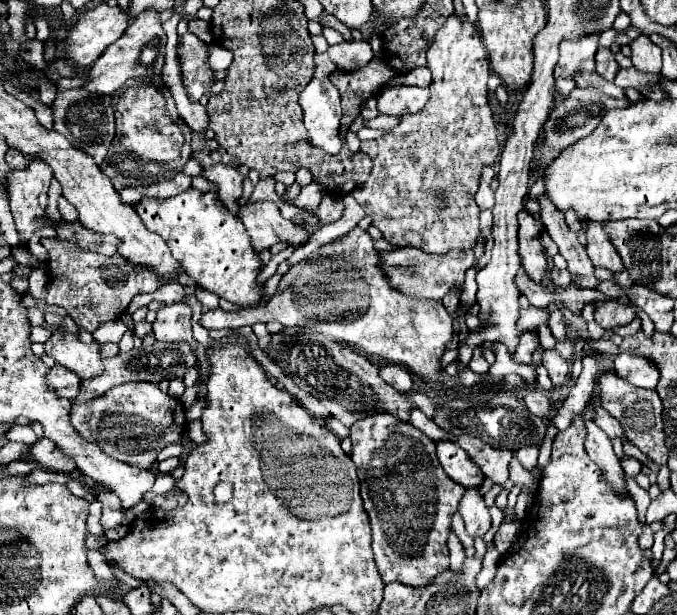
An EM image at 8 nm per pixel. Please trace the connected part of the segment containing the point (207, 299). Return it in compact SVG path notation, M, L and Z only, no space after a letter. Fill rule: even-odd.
M198 287L196 289L196 299L202 303L202 305L206 305L206 307L218 307L218 297L216 295L212 295L212 293L208 293L208 291L204 291L202 287Z

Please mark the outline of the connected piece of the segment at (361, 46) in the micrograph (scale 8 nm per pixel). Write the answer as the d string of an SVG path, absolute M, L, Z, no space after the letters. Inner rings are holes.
M352 41L352 43L342 43L336 47L330 47L328 55L342 71L360 69L374 57L372 47L366 41Z

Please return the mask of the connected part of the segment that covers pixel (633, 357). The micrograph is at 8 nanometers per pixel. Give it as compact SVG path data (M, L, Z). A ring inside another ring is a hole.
M620 353L614 361L614 369L618 377L642 389L656 389L660 379L660 371L656 363L636 353Z

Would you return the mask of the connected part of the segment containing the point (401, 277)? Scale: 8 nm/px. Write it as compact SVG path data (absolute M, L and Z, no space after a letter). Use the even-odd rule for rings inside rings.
M402 247L392 253L382 253L382 261L384 261L384 271L386 271L390 283L394 283L394 287L398 287L402 293L442 301L442 297L446 293L450 293L452 289L462 291L464 275L466 275L468 267L472 265L470 253L474 253L474 251L468 249L468 251L448 251L442 255L430 255L430 253L424 253L414 247Z

